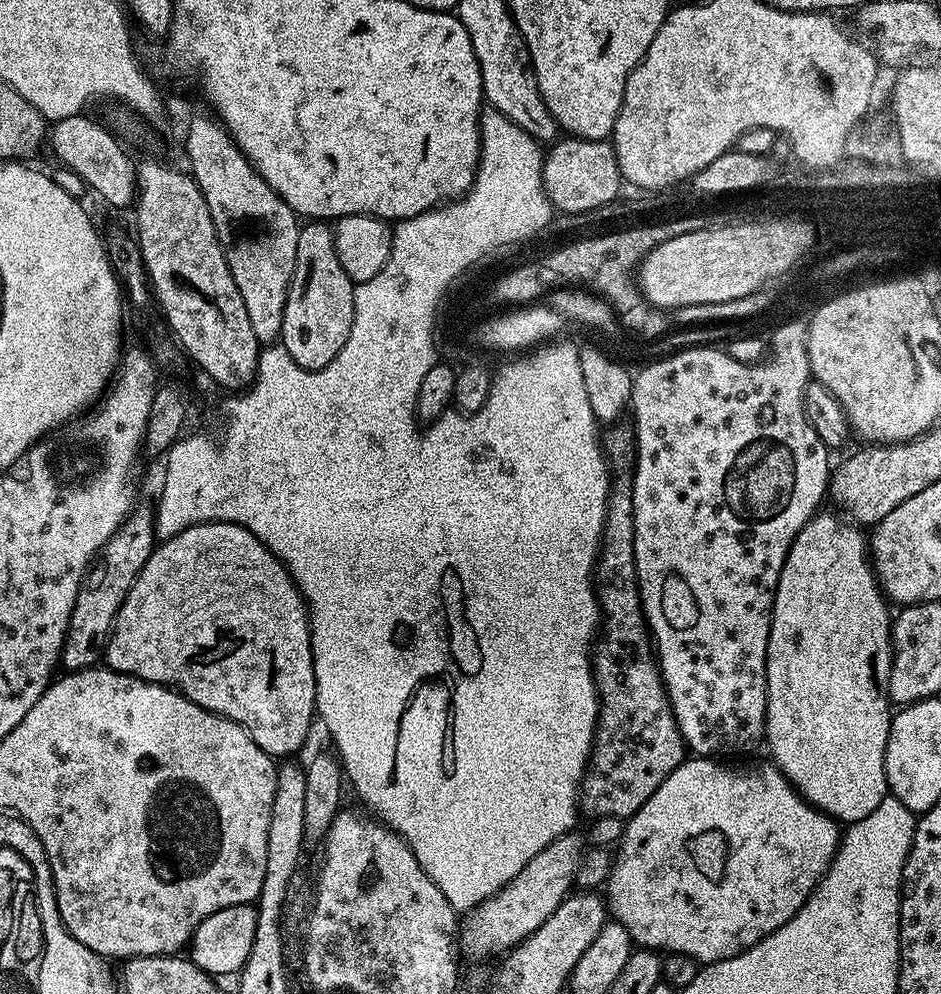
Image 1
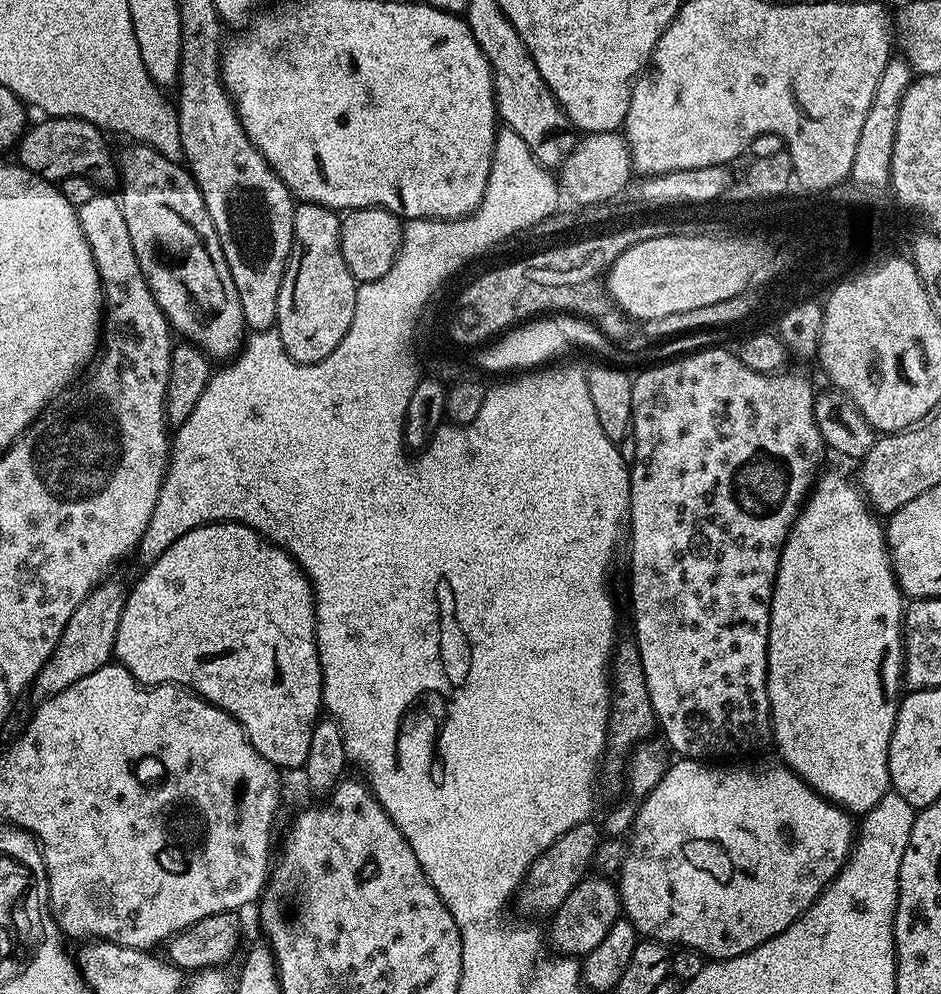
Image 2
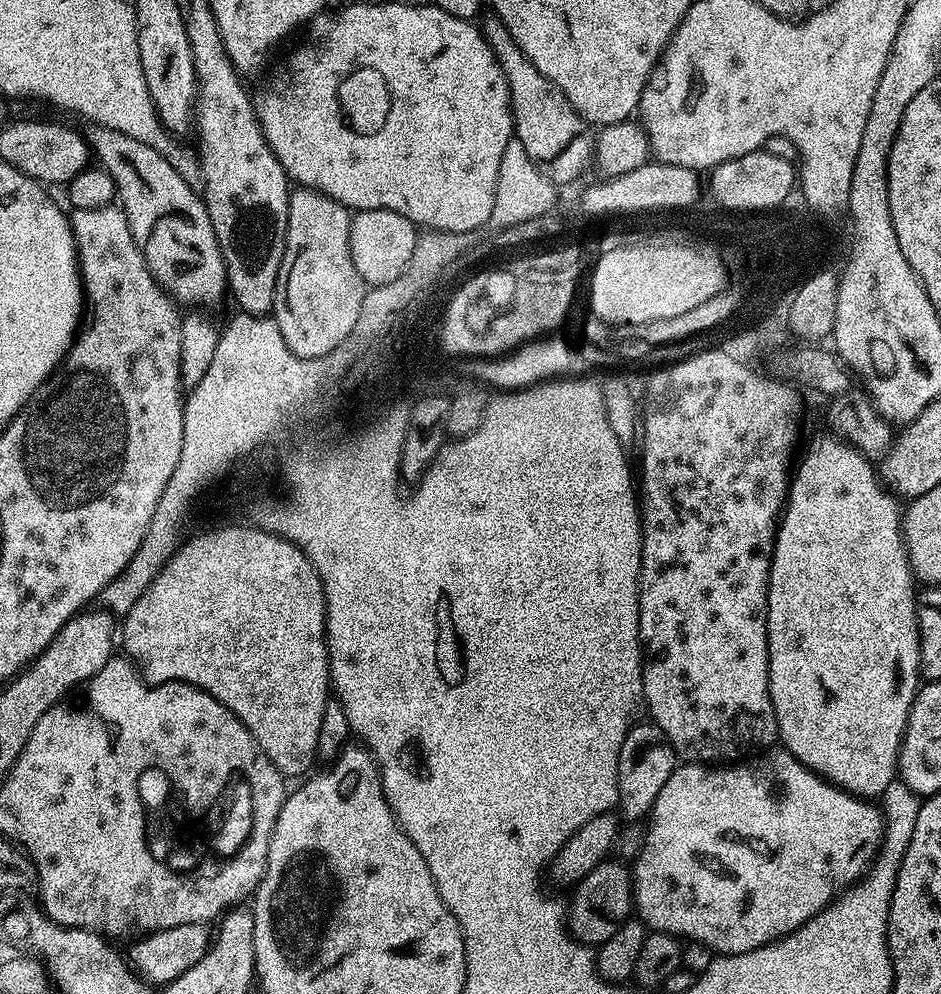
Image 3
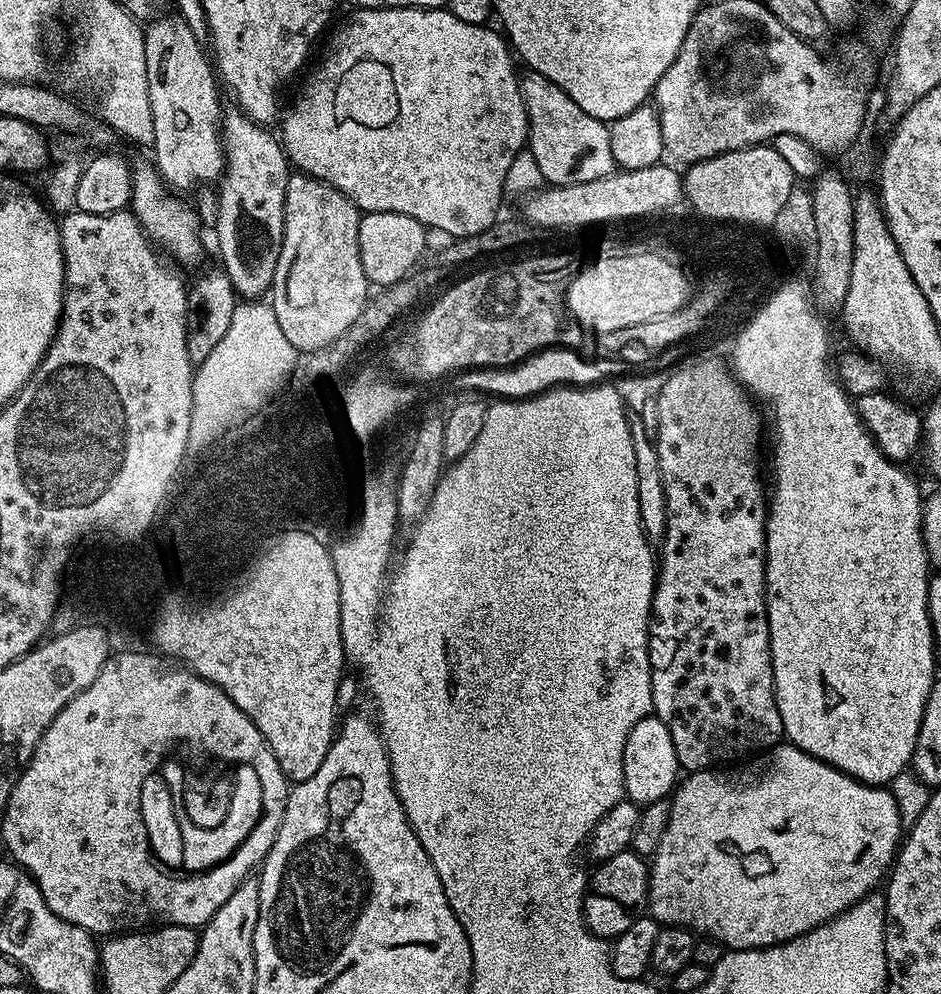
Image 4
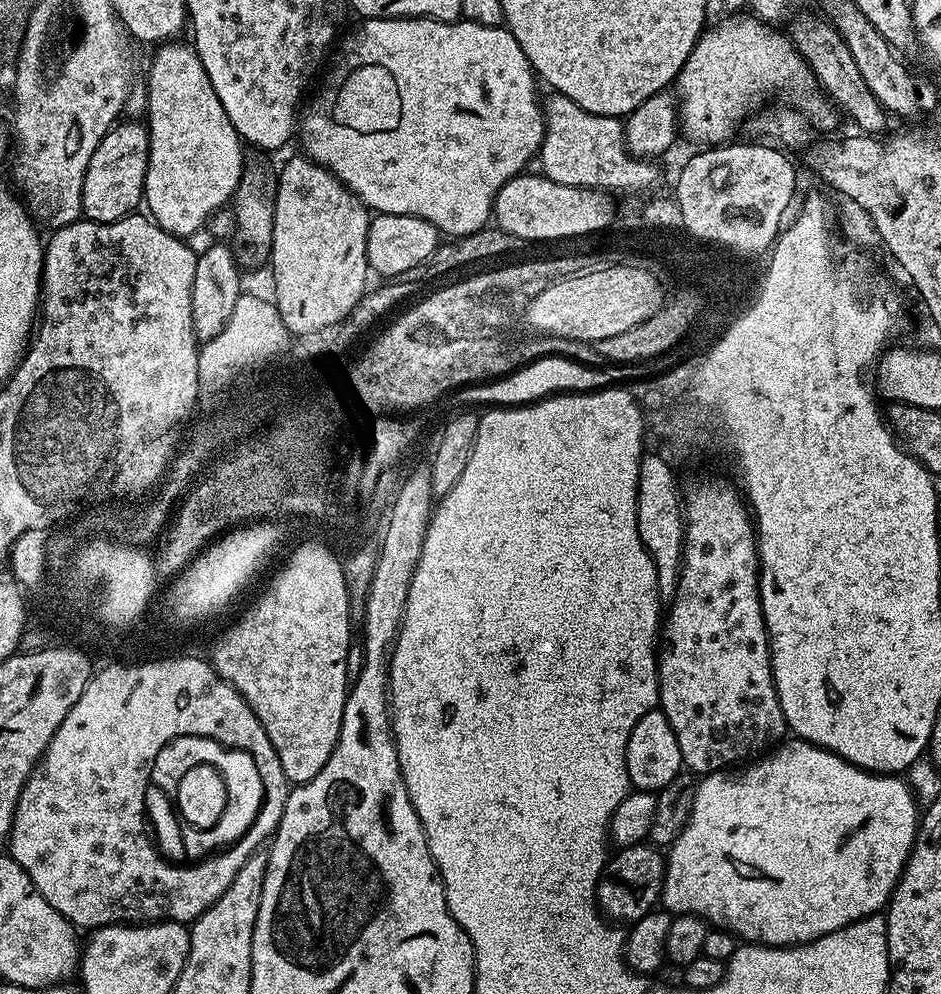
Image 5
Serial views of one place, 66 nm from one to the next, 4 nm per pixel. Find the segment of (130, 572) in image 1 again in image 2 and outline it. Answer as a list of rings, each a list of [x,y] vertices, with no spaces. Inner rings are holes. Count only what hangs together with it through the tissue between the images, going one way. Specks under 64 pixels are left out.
[[[105,579],[99,588],[95,588],[80,603],[78,610],[74,610],[74,614],[70,614],[70,622],[66,622],[66,630],[62,630],[62,638],[58,638],[58,646],[54,646],[54,654],[50,654],[46,666],[42,666],[42,670],[36,675],[34,692],[37,692],[37,697],[47,698],[58,694],[62,690],[66,690],[66,686],[74,686],[74,682],[78,682],[78,678],[86,678],[86,674],[94,674],[94,670],[98,670],[103,664],[107,664],[113,659],[116,650],[118,622],[122,618],[124,609],[126,588],[112,579]]]

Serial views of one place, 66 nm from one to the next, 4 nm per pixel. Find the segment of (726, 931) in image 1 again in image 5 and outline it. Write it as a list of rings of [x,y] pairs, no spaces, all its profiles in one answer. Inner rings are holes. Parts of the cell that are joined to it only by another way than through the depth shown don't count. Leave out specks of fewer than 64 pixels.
[[[799,738],[789,739],[787,742],[773,747],[771,751],[761,755],[759,759],[752,763],[744,766],[749,766],[749,768],[741,767],[739,770],[710,772],[701,779],[704,781],[697,786],[696,793],[692,796],[692,817],[690,817],[689,820],[686,820],[686,823],[681,827],[680,832],[676,835],[676,839],[673,840],[666,852],[666,863],[664,865],[664,890],[662,893],[663,907],[672,914],[691,914],[693,916],[698,916],[709,925],[717,928],[725,928],[726,931],[732,933],[733,936],[739,938],[741,941],[750,944],[766,944],[774,948],[787,948],[794,944],[809,944],[811,940],[822,938],[834,930],[842,930],[846,926],[850,926],[856,920],[862,919],[864,916],[877,915],[877,913],[887,905],[888,901],[891,900],[892,891],[896,888],[896,884],[900,880],[900,875],[904,873],[904,868],[908,865],[908,855],[911,854],[912,847],[916,844],[916,833],[918,831],[918,825],[922,819],[921,813],[918,811],[916,795],[912,793],[912,788],[909,786],[907,779],[901,778],[896,774],[877,774],[868,772],[864,768],[859,768],[850,762],[846,762],[842,757],[836,756],[832,752],[827,752],[827,750],[820,748],[817,744],[811,744],[810,742],[806,742]]]

